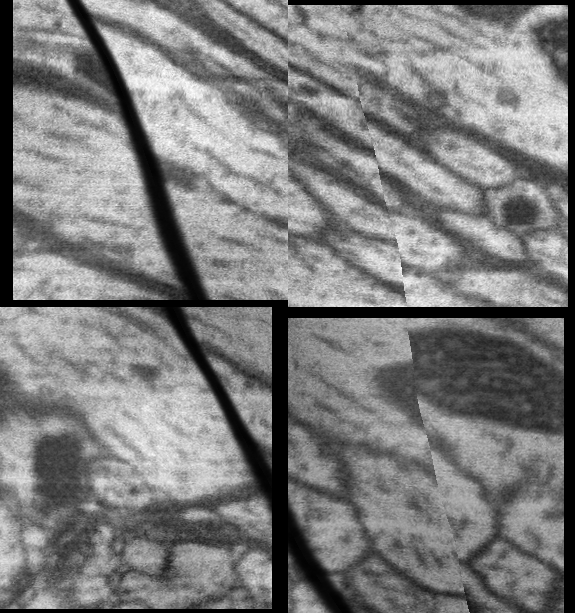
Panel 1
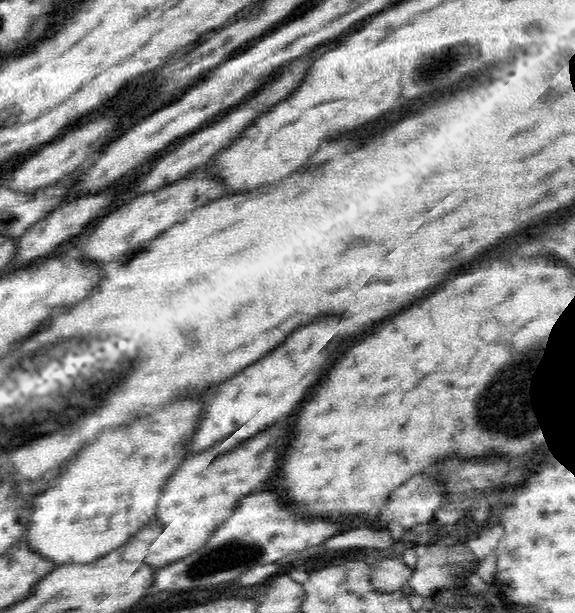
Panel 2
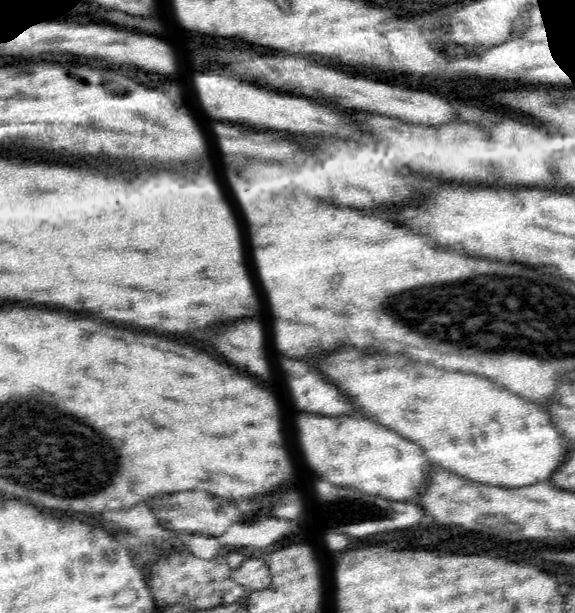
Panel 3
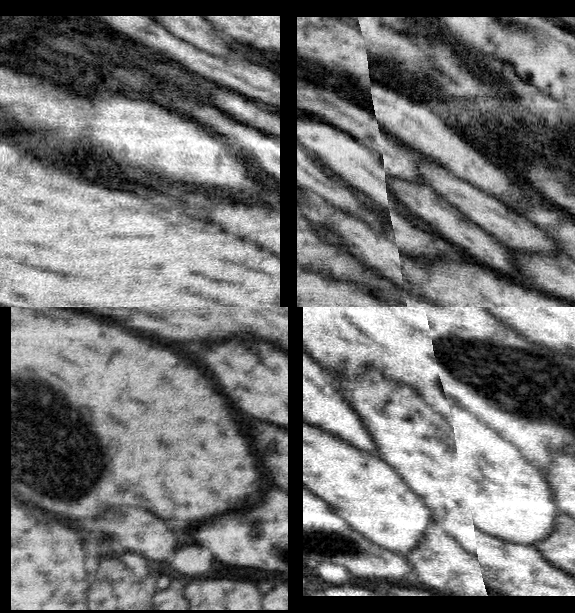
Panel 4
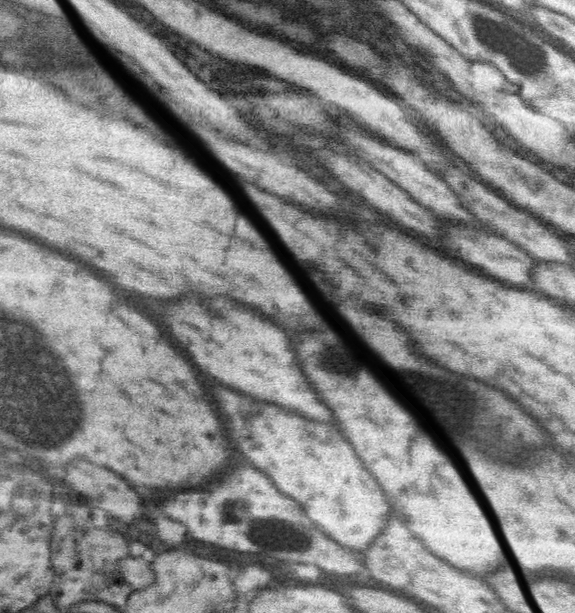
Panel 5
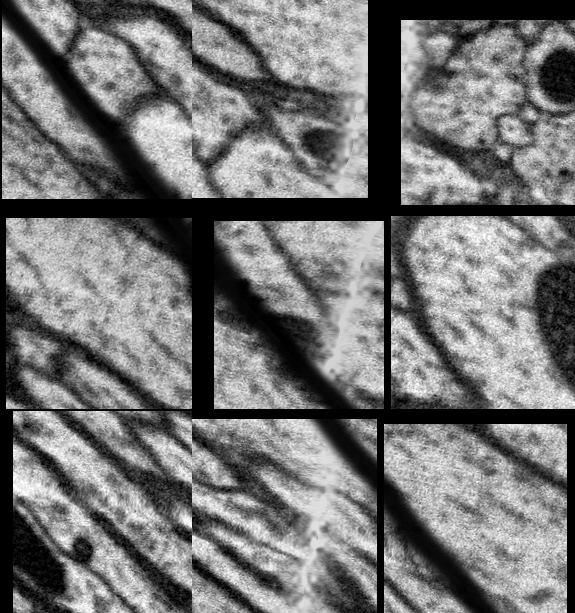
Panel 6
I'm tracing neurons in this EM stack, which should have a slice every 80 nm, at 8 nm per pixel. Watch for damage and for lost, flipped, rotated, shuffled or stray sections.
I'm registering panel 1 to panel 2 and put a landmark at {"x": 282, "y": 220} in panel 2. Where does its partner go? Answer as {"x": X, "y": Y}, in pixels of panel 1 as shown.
{"x": 253, "y": 243}

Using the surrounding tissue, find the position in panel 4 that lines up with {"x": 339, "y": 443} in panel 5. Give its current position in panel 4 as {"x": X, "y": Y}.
{"x": 361, "y": 449}

